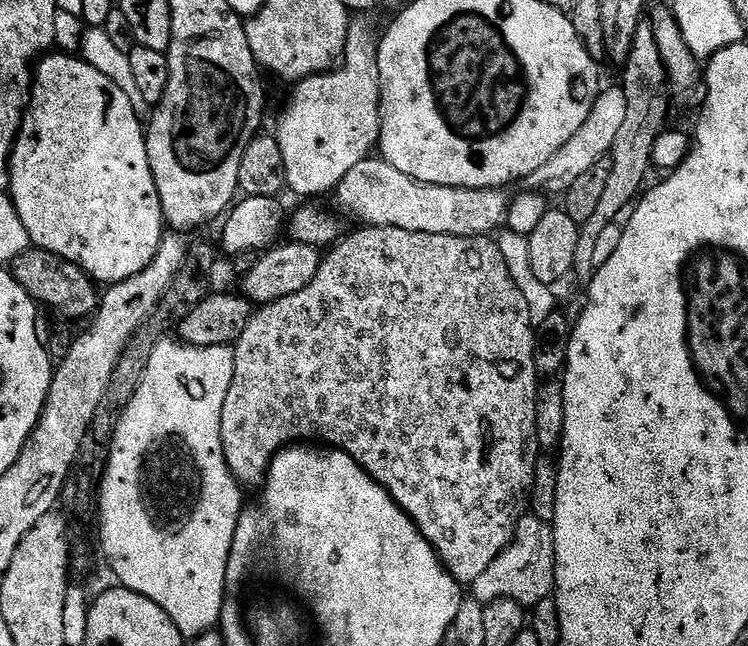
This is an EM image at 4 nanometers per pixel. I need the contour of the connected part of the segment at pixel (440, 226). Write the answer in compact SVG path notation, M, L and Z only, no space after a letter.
M369 158L358 162L358 166L354 166L354 170L350 170L350 174L346 174L346 178L342 178L342 182L334 189L336 204L341 208L339 211L345 217L348 215L360 220L356 222L364 226L397 228L398 230L410 230L422 234L482 237L495 233L505 223L510 203L509 193L506 193L507 191L498 188L451 188L437 184L423 184L406 174L402 174L402 170L394 170L394 166L390 166L382 158Z

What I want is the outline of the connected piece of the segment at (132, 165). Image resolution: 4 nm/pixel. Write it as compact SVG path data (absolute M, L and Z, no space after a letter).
M59 50L53 51L35 65L32 97L28 99L28 106L24 109L24 120L20 124L20 133L16 135L16 141L12 144L12 156L8 159L8 192L18 210L18 218L22 218L22 226L26 226L29 241L35 247L53 252L74 262L100 286L117 284L144 270L154 258L154 254L158 252L158 246L166 235L164 211L160 205L154 174L150 170L148 161L146 128L142 120L140 124L139 118L136 117L136 107L133 100L113 80L106 78L106 74L94 70L94 66L90 66L79 55L67 56L66 53L59 52Z

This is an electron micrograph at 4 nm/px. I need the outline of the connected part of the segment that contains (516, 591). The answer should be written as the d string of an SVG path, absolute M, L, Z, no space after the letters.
M531 514L521 515L516 522L516 532L512 535L512 543L486 566L486 571L470 586L470 592L481 604L491 600L513 600L525 606L531 606L549 599L556 586L556 555L554 554L554 538L549 521L539 520Z

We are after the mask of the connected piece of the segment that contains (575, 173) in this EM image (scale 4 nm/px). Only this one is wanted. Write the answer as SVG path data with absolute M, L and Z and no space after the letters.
M605 87L596 97L594 106L590 110L590 118L586 118L586 122L582 122L582 130L578 130L578 134L574 134L570 138L570 142L566 142L566 146L562 146L562 150L558 150L558 154L554 154L554 158L550 158L550 162L542 162L542 166L538 166L538 170L534 170L528 175L527 187L531 191L541 194L567 192L570 186L574 186L574 182L578 182L578 178L582 178L582 174L586 174L586 170L590 170L598 161L605 159L611 153L614 138L618 138L618 129L621 128L625 118L626 94L623 87Z

